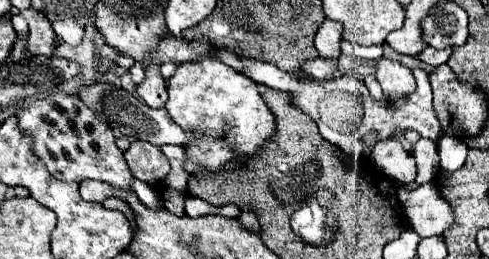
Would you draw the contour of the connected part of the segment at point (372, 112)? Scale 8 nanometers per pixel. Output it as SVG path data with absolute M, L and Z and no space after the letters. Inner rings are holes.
M170 34L164 36L160 40L160 44L158 44L158 48L150 52L150 60L158 62L158 64L162 60L180 60L180 62L184 62L184 60L194 60L194 58L218 58L226 66L232 66L234 70L242 72L244 76L252 78L258 84L276 88L280 92L288 92L294 106L300 108L306 116L310 116L316 122L322 138L326 138L328 142L332 142L334 146L342 148L348 154L366 156L366 158L372 154L374 146L364 146L364 142L362 142L368 132L374 132L376 134L374 140L382 142L382 140L388 140L388 138L404 136L404 132L408 132L408 130L416 130L422 138L434 138L434 142L438 146L439 165L442 172L452 174L466 160L468 146L458 138L450 138L448 134L442 134L438 116L434 114L434 106L432 106L432 88L428 74L422 69L413 71L417 84L414 94L410 94L406 98L398 98L394 102L376 102L370 96L366 84L352 70L344 72L338 78L330 78L330 80L300 80L294 74L280 70L276 64L262 62L262 60L250 60L250 58L244 60L244 58L238 58L232 50L226 50L226 48L216 50L216 46L206 42L206 40L186 40L186 38L176 38L176 36L170 36Z

